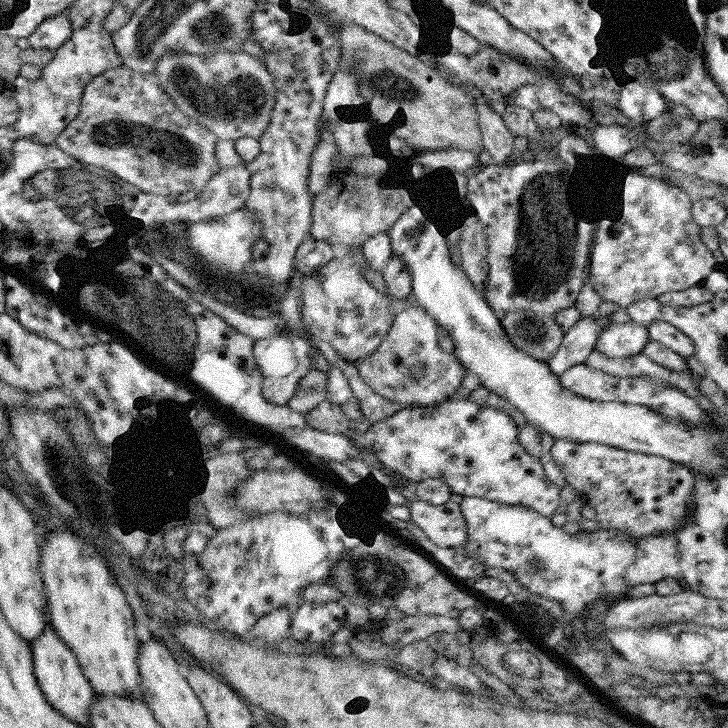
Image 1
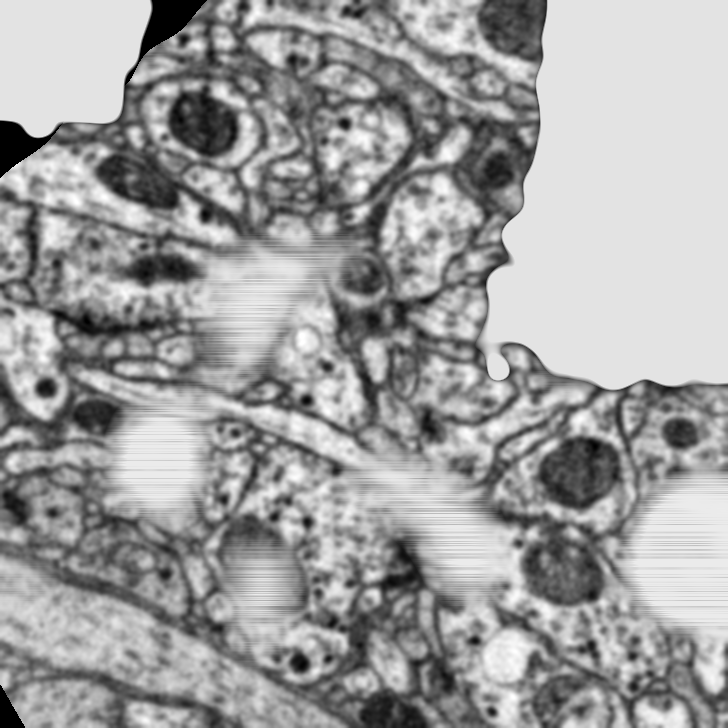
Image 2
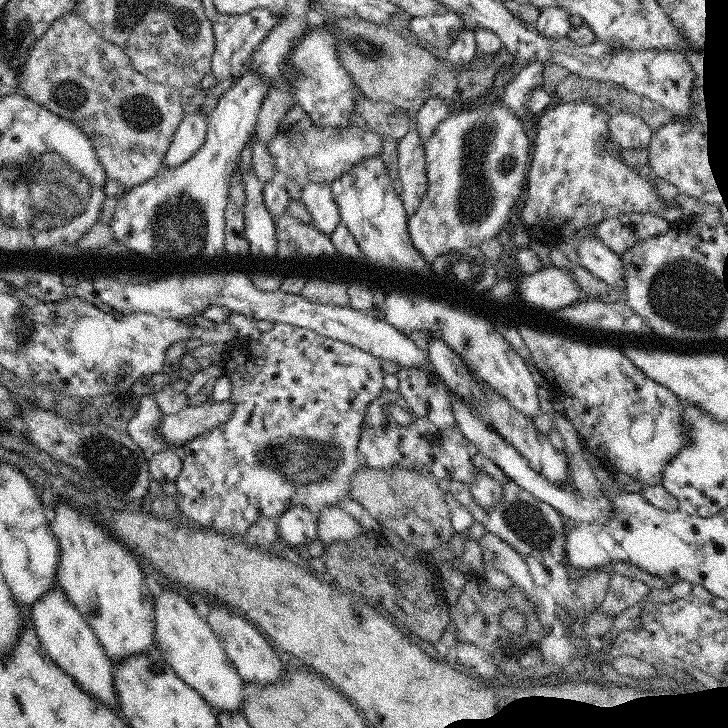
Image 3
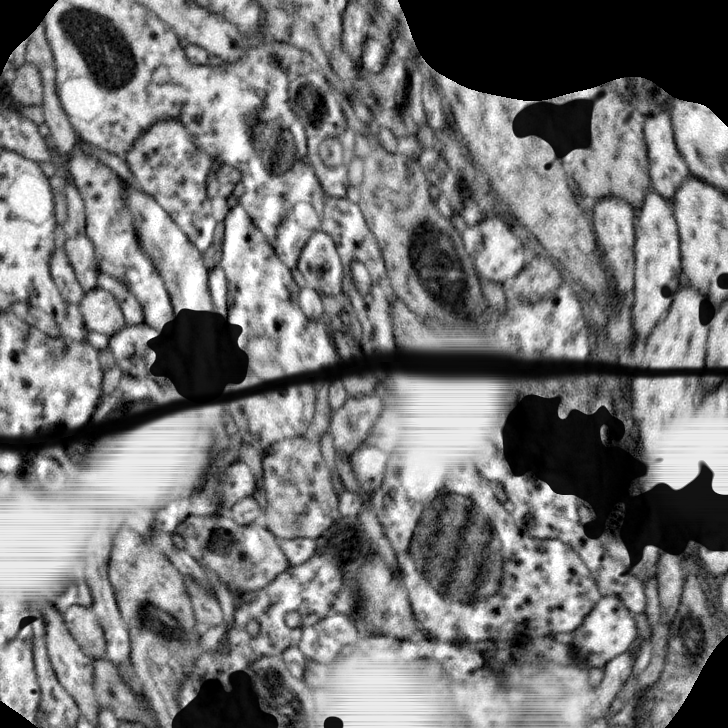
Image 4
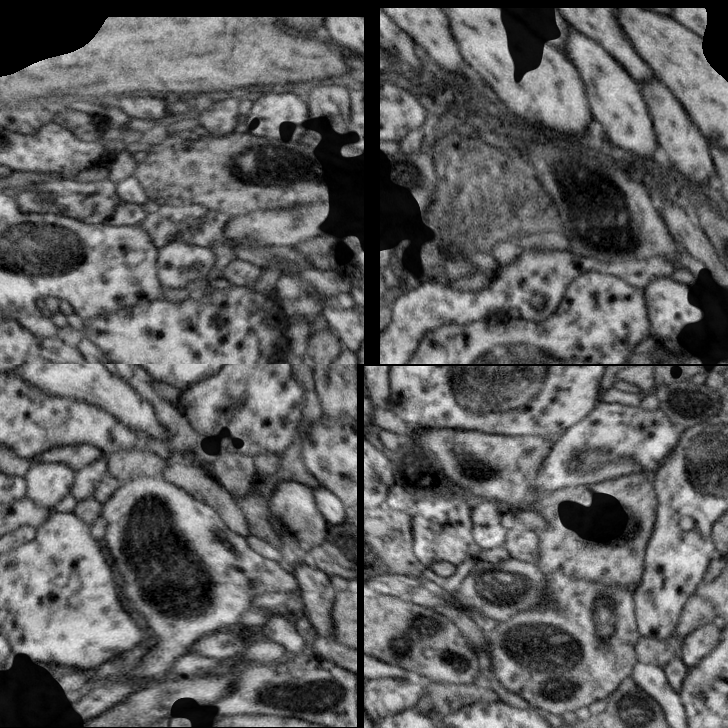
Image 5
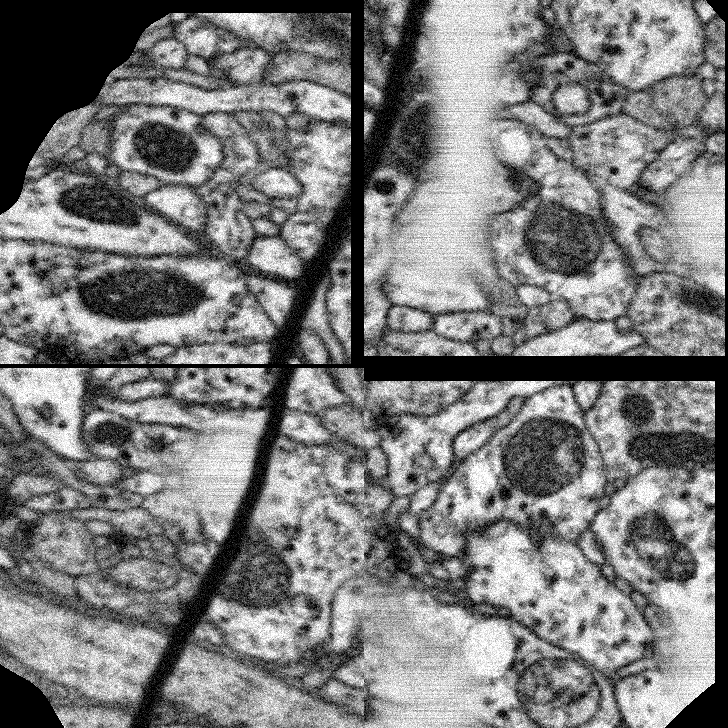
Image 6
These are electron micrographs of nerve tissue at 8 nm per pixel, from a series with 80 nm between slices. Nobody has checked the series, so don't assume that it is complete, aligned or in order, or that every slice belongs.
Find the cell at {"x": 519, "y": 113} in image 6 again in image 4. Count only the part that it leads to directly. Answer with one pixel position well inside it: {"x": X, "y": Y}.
{"x": 83, "y": 623}

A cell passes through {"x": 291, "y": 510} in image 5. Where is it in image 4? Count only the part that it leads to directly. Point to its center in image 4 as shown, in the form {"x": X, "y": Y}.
{"x": 238, "y": 479}

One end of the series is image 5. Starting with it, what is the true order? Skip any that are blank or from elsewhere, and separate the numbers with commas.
5, 4, 1, 3, 2, 6

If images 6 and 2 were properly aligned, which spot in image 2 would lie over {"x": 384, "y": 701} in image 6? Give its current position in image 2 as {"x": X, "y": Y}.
{"x": 401, "y": 704}

